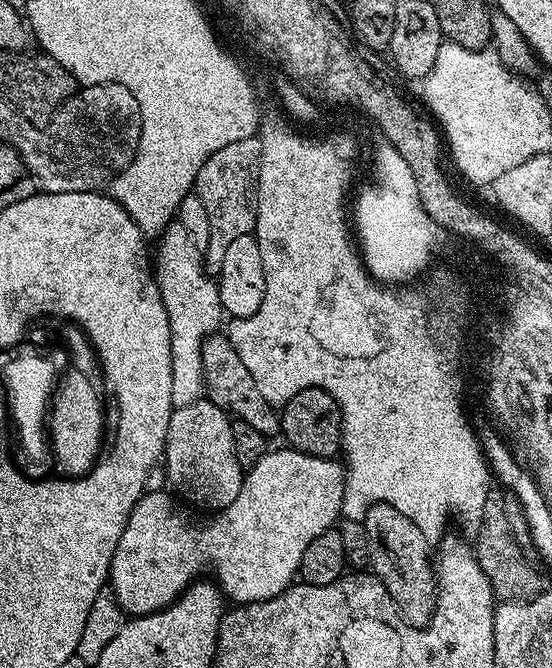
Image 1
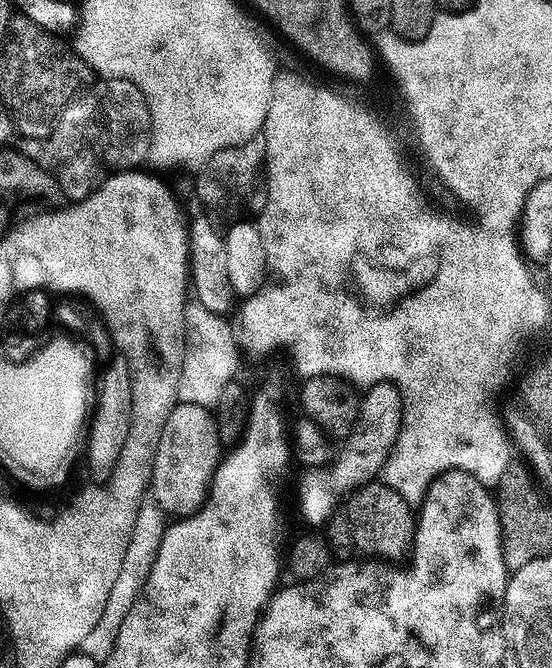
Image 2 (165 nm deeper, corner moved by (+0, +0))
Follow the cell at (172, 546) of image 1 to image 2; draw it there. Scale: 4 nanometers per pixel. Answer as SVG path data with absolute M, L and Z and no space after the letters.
M378 382L360 396L360 413L356 419L356 425L351 436L347 437L345 444L348 445L341 452L339 449L335 453L334 459L327 466L305 471L307 473L300 480L300 512L304 515L306 523L323 525L328 517L337 511L339 504L336 503L339 502L340 496L342 500L353 489L361 488L363 484L375 481L383 473L386 458L390 454L390 450L400 433L403 411L402 394L390 382Z

